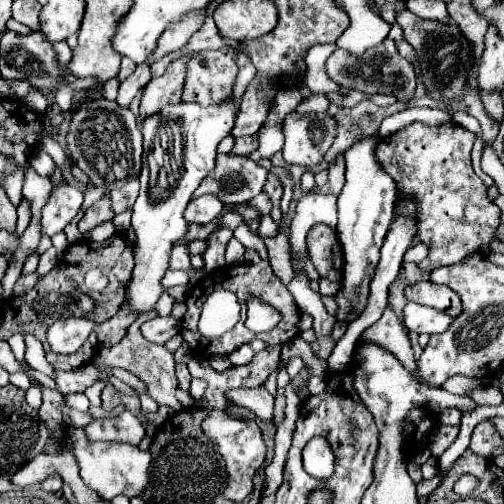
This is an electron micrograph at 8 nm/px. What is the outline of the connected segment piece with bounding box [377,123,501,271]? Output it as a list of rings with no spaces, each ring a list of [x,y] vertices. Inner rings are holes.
[[[411,123],[383,139],[377,147],[379,161],[397,181],[399,193],[413,195],[419,201],[417,239],[431,245],[427,259],[419,263],[423,271],[459,263],[495,239],[501,223],[499,207],[487,199],[487,187],[471,167],[473,143],[475,135],[459,125],[427,127],[423,123]]]

